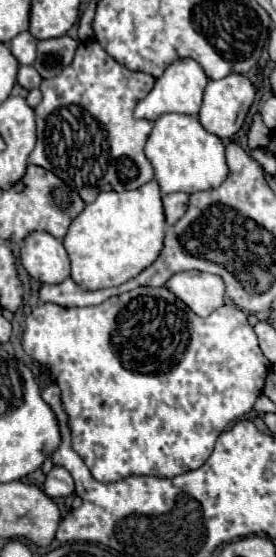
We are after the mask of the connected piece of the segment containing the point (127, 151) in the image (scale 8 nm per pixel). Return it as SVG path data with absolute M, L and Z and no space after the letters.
M97 40L81 42L79 48L77 48L77 54L75 54L75 58L73 58L73 62L71 62L61 74L57 74L57 76L47 78L47 80L41 82L43 100L41 100L41 104L35 108L35 118L37 118L37 146L35 146L35 150L31 152L29 162L35 164L35 166L41 166L41 168L45 168L45 170L49 170L49 172L53 172L53 174L57 174L69 188L77 190L79 196L81 196L87 204L93 202L93 200L97 198L97 194L103 192L103 190L117 190L117 192L121 192L121 190L133 190L133 188L139 188L139 186L147 184L149 180L153 180L153 166L151 166L151 162L147 160L147 156L143 154L143 146L145 146L147 136L149 136L149 132L151 132L151 128L153 128L153 122L135 118L135 116L133 116L133 110L135 110L137 102L139 102L141 98L145 98L145 96L151 92L153 84L155 84L155 78L153 78L151 74L133 72L133 70L129 70L129 68L117 64L117 62L101 48L101 44L99 44Z

